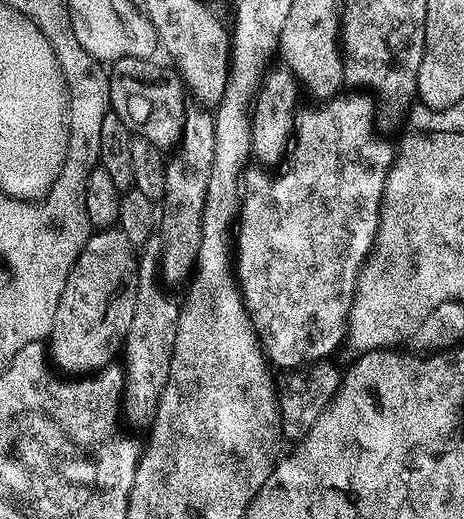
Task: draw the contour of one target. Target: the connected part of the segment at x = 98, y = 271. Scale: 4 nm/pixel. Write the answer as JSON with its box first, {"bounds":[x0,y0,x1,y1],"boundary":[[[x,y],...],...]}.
{"bounds":[49,227,138,375],"boundary":[[[117,227],[92,232],[81,255],[77,255],[77,263],[73,263],[69,271],[69,279],[65,279],[65,291],[61,291],[59,302],[55,304],[55,322],[49,338],[49,361],[60,374],[94,375],[116,360],[123,348],[123,341],[127,338],[129,323],[133,323],[138,278],[137,249],[129,243],[129,239],[125,239],[123,232]]]}

